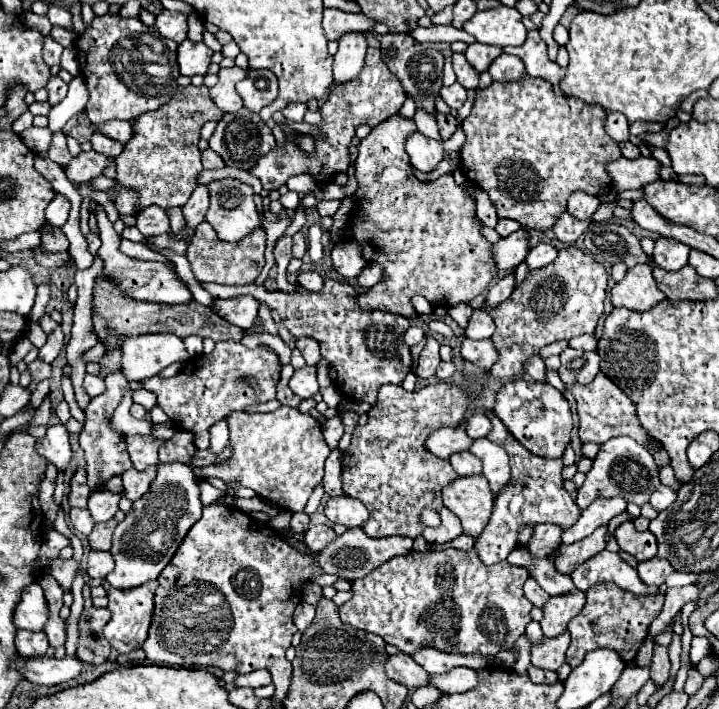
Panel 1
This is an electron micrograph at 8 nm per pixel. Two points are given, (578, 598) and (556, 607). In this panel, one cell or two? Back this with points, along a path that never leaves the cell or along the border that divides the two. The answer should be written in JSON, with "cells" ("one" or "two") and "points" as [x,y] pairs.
{"cells":"one","points":[[560,610]]}

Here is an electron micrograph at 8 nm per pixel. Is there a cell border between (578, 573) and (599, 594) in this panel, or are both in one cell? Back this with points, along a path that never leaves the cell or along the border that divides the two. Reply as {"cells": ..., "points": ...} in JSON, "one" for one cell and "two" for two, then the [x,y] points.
{"cells":"two","points":[[585,594],[588,592],[588,589],[597,584],[616,584],[617,588],[623,589],[625,592],[630,592],[637,596],[646,595]]}

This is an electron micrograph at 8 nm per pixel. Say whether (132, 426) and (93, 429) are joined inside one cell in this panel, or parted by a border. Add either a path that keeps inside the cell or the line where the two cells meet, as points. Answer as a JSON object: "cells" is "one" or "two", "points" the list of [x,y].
{"cells":"two","points":[[124,436],[109,428],[109,420],[113,412],[123,401],[123,396],[127,392],[133,392]]}

